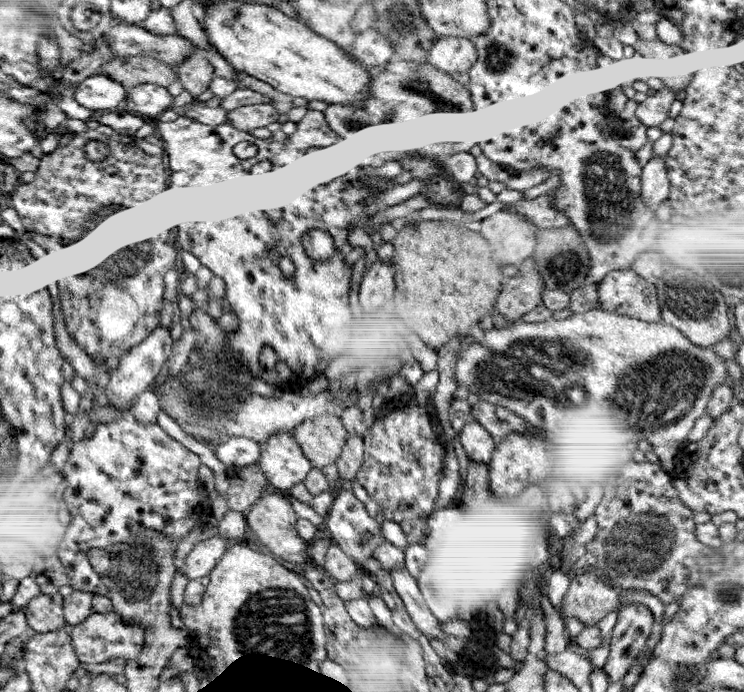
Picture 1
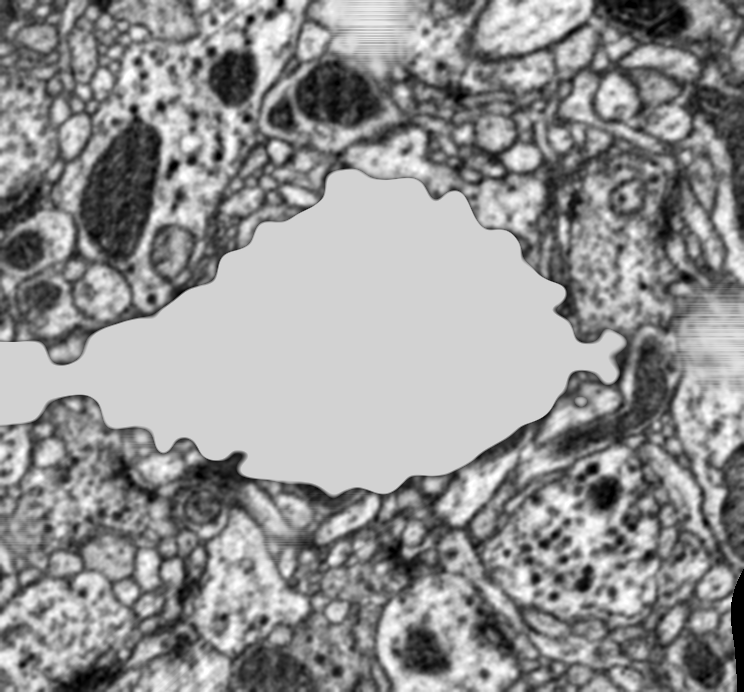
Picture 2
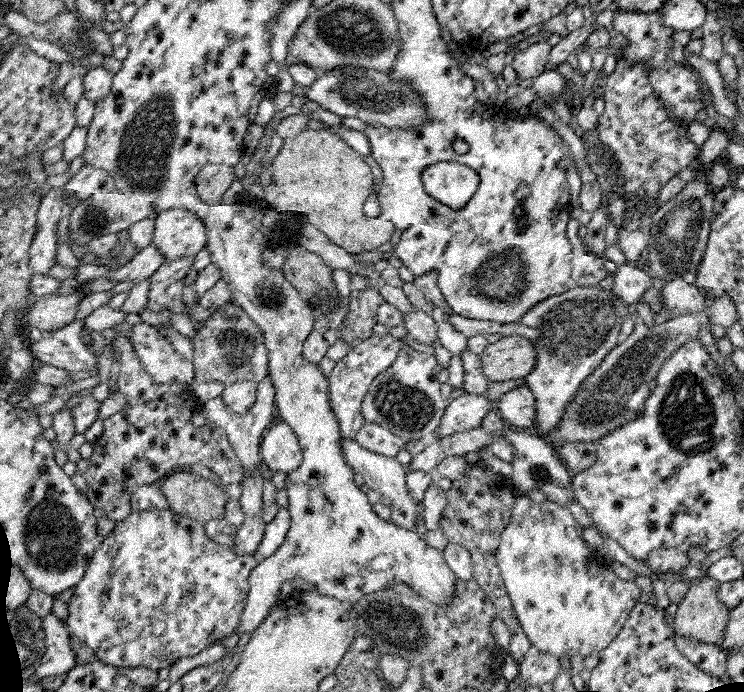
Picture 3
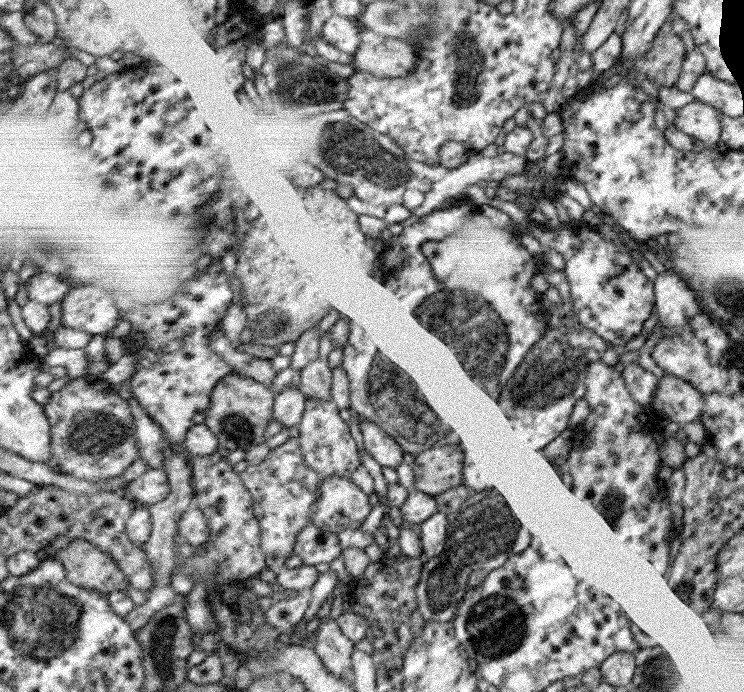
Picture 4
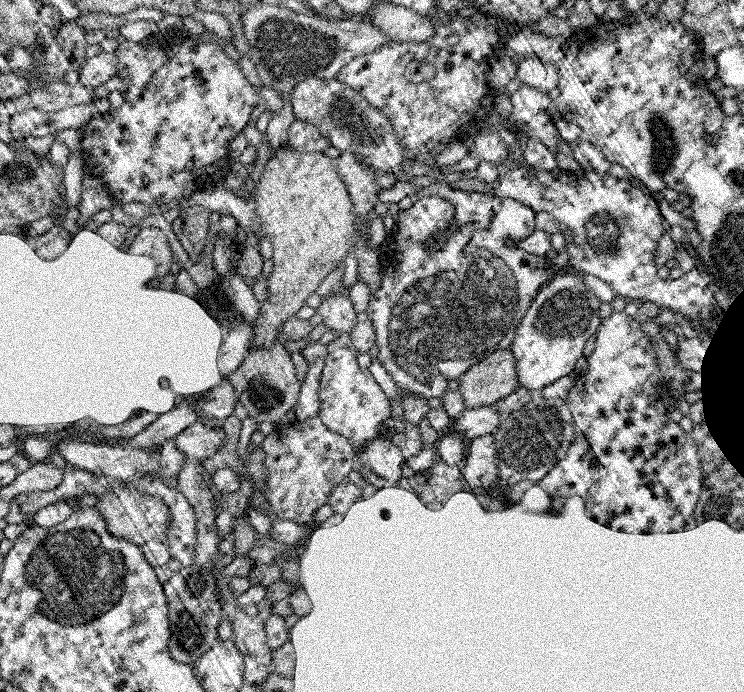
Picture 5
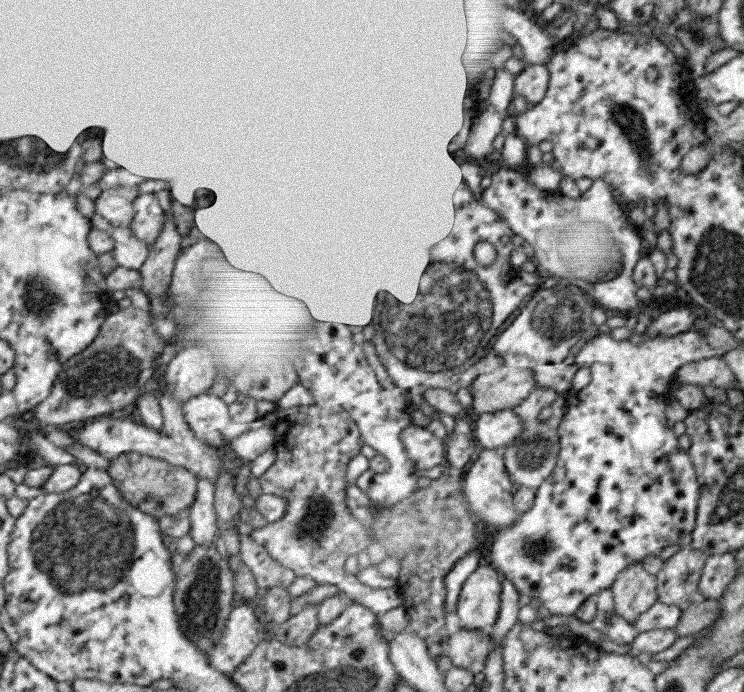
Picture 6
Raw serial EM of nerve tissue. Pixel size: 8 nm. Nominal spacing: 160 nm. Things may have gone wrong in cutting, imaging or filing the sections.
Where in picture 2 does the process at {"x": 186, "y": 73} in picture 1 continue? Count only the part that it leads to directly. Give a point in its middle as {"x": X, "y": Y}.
{"x": 572, "y": 54}

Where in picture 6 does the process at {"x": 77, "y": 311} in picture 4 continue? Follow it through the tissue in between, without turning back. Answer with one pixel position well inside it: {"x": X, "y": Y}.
{"x": 149, "y": 221}

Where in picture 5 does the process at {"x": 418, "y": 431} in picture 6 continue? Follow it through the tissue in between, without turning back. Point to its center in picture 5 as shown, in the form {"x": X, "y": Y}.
{"x": 381, "y": 456}

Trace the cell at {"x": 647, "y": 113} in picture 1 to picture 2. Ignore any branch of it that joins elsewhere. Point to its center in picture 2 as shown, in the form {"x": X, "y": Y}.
{"x": 84, "y": 59}

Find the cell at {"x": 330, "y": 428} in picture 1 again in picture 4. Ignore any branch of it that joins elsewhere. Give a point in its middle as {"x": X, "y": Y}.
{"x": 437, "y": 470}

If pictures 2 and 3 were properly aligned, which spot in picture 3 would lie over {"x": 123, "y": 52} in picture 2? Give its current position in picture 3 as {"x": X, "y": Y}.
{"x": 141, "y": 11}

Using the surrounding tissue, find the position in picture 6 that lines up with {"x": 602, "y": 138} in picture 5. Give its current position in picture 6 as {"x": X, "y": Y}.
{"x": 586, "y": 152}

